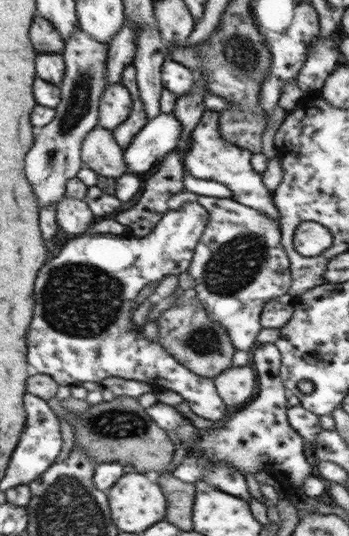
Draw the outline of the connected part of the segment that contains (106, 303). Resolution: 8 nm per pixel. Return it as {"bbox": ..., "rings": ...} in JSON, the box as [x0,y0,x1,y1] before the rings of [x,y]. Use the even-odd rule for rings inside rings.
{"bbox":[31,203,229,420],"rings":[[[185,203],[179,210],[169,209],[166,214],[159,220],[159,223],[153,228],[153,230],[143,238],[135,237],[123,237],[114,234],[95,234],[95,235],[78,235],[74,238],[67,237],[65,246],[61,248],[61,251],[57,256],[51,258],[47,264],[43,267],[43,276],[39,276],[39,288],[35,288],[35,324],[31,325],[31,366],[33,372],[45,373],[51,376],[58,385],[77,385],[77,384],[99,384],[104,378],[110,376],[116,376],[124,378],[125,380],[138,380],[146,382],[147,384],[157,384],[157,386],[163,386],[166,390],[174,390],[177,394],[180,394],[184,400],[189,402],[189,406],[193,411],[193,414],[206,418],[207,420],[223,420],[229,413],[227,412],[227,405],[222,401],[222,398],[217,392],[214,380],[204,376],[199,376],[191,372],[188,368],[185,368],[178,360],[175,360],[161,345],[159,341],[149,341],[143,331],[137,331],[134,329],[133,316],[136,306],[138,306],[136,298],[139,293],[143,291],[143,287],[152,282],[161,282],[163,278],[169,276],[169,274],[179,275],[181,272],[185,272],[190,267],[194,248],[197,246],[198,240],[201,238],[205,229],[205,223],[207,223],[208,214],[207,211],[199,203]]]}

